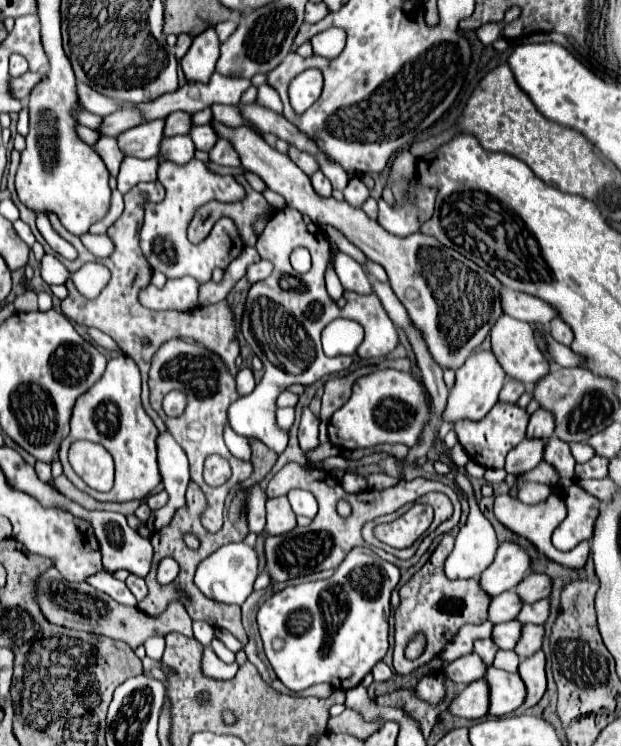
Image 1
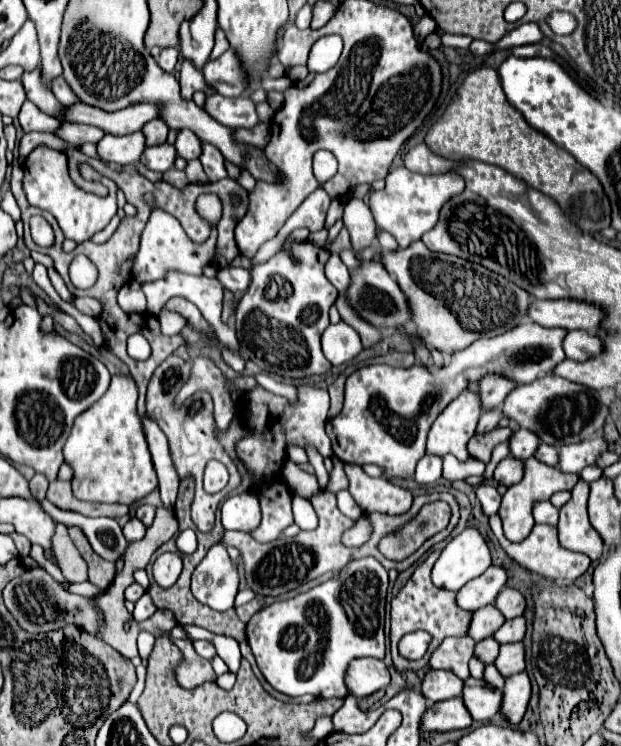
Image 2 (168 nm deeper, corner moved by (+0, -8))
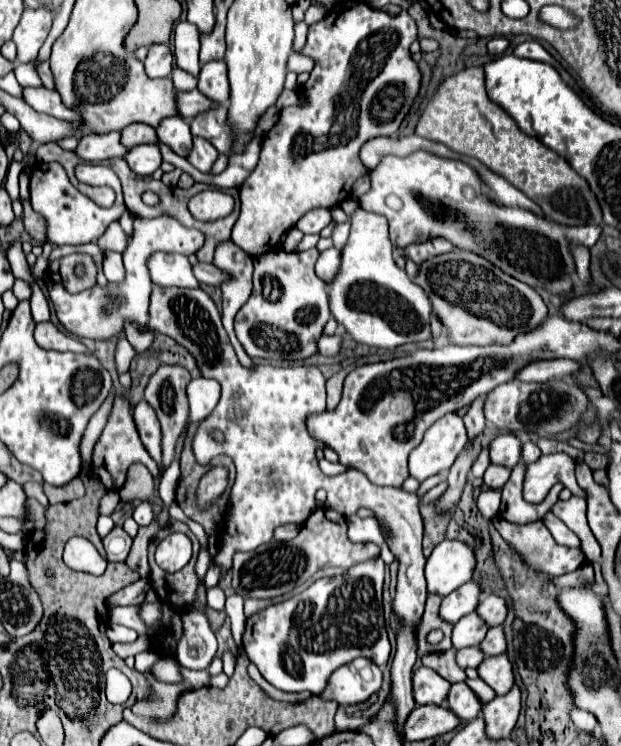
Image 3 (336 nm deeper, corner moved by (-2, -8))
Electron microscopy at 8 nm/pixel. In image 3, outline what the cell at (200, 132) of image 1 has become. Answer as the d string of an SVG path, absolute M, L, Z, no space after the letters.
M169 116L169 118L161 120L161 124L155 128L155 132L157 132L159 144L167 144L179 156L189 154L193 136L191 136L189 124L185 120L181 120L181 116Z

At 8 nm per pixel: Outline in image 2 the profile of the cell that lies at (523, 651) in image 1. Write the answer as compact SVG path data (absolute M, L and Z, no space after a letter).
M515 642L515 644L503 644L501 652L495 660L495 666L499 668L499 672L507 678L513 676L517 672L525 670L525 648L523 642Z

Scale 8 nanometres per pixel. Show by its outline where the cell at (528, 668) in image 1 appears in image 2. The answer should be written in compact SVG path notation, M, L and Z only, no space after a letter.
M519 672L507 678L503 688L503 706L501 712L511 724L519 724L527 712L531 698L531 680L527 672Z

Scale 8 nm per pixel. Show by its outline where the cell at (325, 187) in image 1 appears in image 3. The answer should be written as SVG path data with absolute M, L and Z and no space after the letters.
M317 208L317 210L307 212L297 222L297 230L301 230L303 234L319 234L329 222L331 222L331 212L325 208Z

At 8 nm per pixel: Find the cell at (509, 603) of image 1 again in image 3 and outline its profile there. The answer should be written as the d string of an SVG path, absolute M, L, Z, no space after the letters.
M471 612L469 616L463 616L455 626L453 626L453 648L461 650L461 648L469 648L469 646L479 646L481 640L485 638L489 626L475 614Z

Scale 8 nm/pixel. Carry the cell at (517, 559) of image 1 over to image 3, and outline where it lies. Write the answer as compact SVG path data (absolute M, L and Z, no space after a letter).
M475 582L463 584L461 588L457 588L457 592L451 592L441 600L439 616L449 624L457 624L459 618L463 618L465 614L471 614L477 608L479 594L481 590Z

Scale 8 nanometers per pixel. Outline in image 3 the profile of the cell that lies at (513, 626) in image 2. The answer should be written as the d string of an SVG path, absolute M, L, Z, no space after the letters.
M495 626L489 628L485 640L481 642L481 652L485 652L485 656L497 656L501 652L505 652L505 634L503 634L503 626Z

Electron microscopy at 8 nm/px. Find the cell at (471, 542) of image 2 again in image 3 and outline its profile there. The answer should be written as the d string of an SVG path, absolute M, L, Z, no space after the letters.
M443 540L427 558L425 578L427 592L447 596L461 584L469 582L475 570L473 550L459 540Z

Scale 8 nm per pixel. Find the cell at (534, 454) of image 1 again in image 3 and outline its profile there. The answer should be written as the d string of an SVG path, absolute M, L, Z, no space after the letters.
M491 464L491 466L485 470L485 474L483 474L483 484L485 484L487 488L497 490L497 488L501 488L501 486L509 480L509 474L511 474L511 470L507 470L507 468L503 468L503 466Z

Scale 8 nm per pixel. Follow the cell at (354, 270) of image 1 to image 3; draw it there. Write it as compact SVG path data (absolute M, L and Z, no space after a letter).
M327 248L325 252L321 252L321 256L315 264L315 274L323 282L331 282L335 272L339 270L339 262L341 262L341 252L337 252L337 248Z

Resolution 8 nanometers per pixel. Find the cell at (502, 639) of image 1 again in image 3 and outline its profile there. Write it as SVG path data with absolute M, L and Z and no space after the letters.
M473 646L473 648L463 648L457 652L457 666L461 666L463 670L465 668L477 668L481 662L483 662L483 652Z

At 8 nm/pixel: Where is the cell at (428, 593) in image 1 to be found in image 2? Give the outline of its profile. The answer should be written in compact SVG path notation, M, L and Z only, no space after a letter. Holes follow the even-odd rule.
M441 550L431 552L423 564L417 566L417 570L413 572L413 576L409 578L409 582L399 590L399 594L391 600L391 656L393 656L393 664L397 668L397 672L417 672L421 668L425 668L429 664L429 656L433 654L433 650L441 644L443 638L447 636L463 636L467 634L467 624L471 622L471 612L461 612L461 608L455 604L455 596L457 592L447 592L441 588L435 588L435 584L431 582L431 568L435 564L435 560L439 558ZM415 630L425 630L433 636L431 646L427 650L427 654L417 660L417 662L409 662L403 660L397 652L397 642L401 640L403 634L407 632L415 632Z

